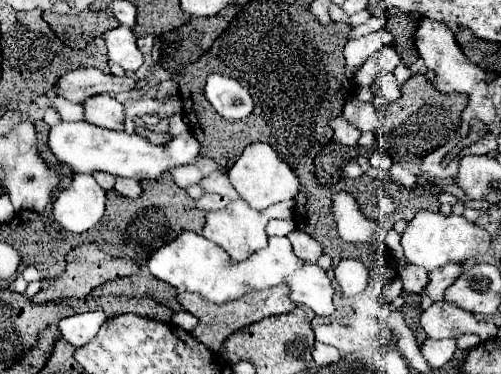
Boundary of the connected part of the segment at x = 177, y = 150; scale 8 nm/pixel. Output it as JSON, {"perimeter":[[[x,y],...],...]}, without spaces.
{"perimeter":[[[62,121],[62,123],[52,126],[50,137],[54,137],[54,141],[58,143],[58,145],[52,145],[52,141],[50,141],[50,149],[54,151],[58,161],[66,163],[74,173],[106,171],[106,173],[130,177],[136,181],[160,179],[164,173],[168,173],[174,167],[194,165],[200,155],[200,149],[202,149],[190,131],[176,135],[166,145],[154,145],[146,137],[140,137],[136,133],[130,135],[126,131],[110,131],[110,129],[90,125],[86,121],[72,121],[72,123]]]}

